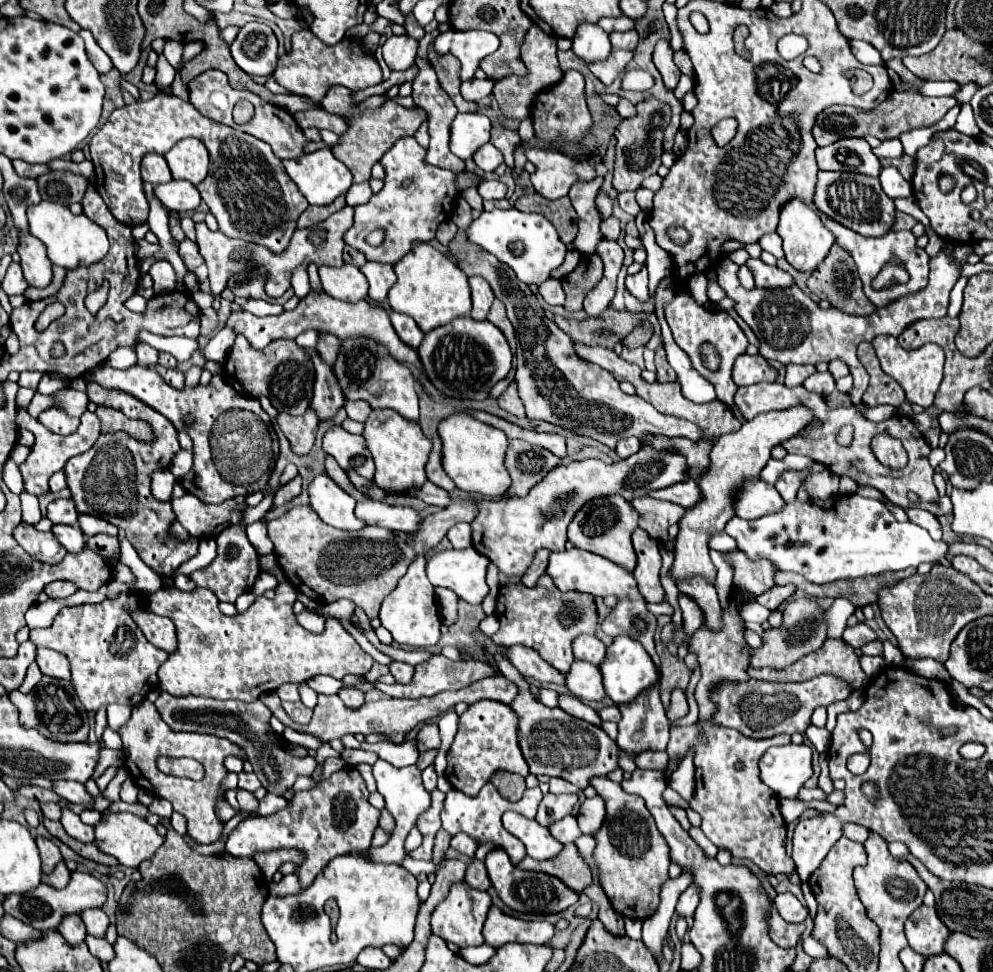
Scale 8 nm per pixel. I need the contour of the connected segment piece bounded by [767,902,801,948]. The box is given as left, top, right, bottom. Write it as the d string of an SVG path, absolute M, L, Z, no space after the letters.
M771 902L771 910L769 910L769 916L767 916L767 924L769 924L769 934L771 934L771 940L781 946L781 948L793 948L801 936L787 936L787 922L775 912L775 904Z

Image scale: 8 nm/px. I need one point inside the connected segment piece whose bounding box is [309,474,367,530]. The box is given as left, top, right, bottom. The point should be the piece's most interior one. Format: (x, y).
(335, 507)

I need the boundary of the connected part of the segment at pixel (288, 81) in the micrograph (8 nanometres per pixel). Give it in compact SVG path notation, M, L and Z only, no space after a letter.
M303 28L292 35L291 43L290 52L279 58L273 78L277 84L293 94L301 94L315 102L321 102L331 86L339 84L355 92L381 82L381 66L375 56L363 48L362 39L343 39L334 46L329 46L319 40L311 30Z

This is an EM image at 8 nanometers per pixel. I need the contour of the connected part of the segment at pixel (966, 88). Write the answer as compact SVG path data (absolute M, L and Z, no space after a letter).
M963 84L963 86L959 88L959 92L957 92L957 94L953 94L953 98L955 98L959 104L965 104L965 102L969 102L969 100L973 98L975 90L977 90L977 86L975 86L975 84Z

